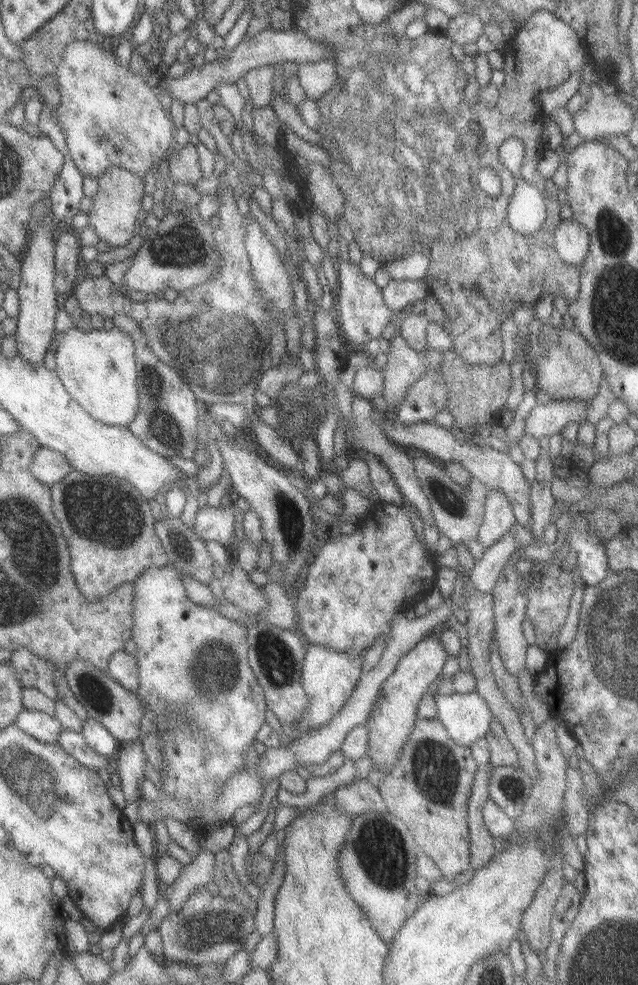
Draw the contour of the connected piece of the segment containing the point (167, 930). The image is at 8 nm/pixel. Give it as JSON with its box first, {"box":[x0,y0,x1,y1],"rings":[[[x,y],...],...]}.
{"box":[156,887,254,966],"rings":[[[204,887],[196,889],[173,914],[168,914],[156,928],[162,943],[160,959],[188,966],[224,964],[235,952],[242,950],[246,937],[253,931],[254,914],[249,914],[233,900],[223,899],[218,894],[209,893]]]}

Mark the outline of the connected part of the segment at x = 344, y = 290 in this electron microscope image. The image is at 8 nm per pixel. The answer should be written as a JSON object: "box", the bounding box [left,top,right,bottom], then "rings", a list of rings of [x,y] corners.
{"box":[335,259,391,350],"rings":[[[335,259],[336,295],[337,295],[337,324],[342,339],[352,348],[360,350],[371,339],[379,339],[381,330],[391,322],[391,311],[385,306],[380,288],[373,283],[373,279],[365,276],[359,267]]]}

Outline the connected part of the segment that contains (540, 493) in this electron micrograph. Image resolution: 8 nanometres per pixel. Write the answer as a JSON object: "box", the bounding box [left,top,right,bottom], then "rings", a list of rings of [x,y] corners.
{"box":[528,480,554,545],"rings":[[[534,480],[530,485],[528,496],[530,506],[529,531],[534,537],[535,543],[543,545],[543,529],[547,526],[554,515],[554,498],[550,491],[549,481]]]}

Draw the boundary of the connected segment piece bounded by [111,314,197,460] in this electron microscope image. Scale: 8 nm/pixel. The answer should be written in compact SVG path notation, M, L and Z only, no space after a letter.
M116 314L112 316L115 328L127 333L134 344L134 359L136 366L137 396L139 405L137 416L126 426L127 430L139 439L147 450L163 457L177 456L180 459L193 460L197 451L197 408L194 394L175 370L160 361L151 352L146 343L142 328L128 316Z

